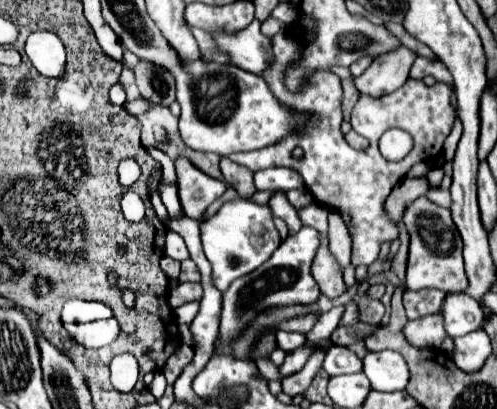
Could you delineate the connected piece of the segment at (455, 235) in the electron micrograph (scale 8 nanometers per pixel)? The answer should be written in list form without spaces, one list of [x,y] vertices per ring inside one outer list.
[[[419,196],[403,216],[403,224],[409,230],[409,260],[407,260],[407,288],[437,288],[443,292],[463,292],[469,284],[463,268],[463,242],[455,222],[451,220],[451,210],[441,208],[427,196]]]

